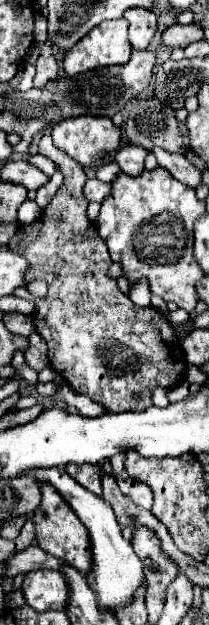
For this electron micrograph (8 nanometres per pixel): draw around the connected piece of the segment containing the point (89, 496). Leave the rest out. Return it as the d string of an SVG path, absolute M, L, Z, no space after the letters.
M36 468L36 470L32 470L32 474L34 474L34 480L38 484L42 484L42 482L52 484L56 488L56 492L70 504L70 508L82 520L82 524L88 528L90 540L92 540L94 566L90 570L90 574L86 574L86 576L88 576L90 588L96 592L98 602L104 604L104 606L110 606L110 608L130 604L132 598L134 598L134 592L138 590L138 586L140 586L140 582L144 578L142 562L136 556L132 544L122 538L120 526L114 520L114 512L112 512L110 504L102 496L96 496L96 494L88 492L86 488L82 488L76 480L72 480L60 468Z

